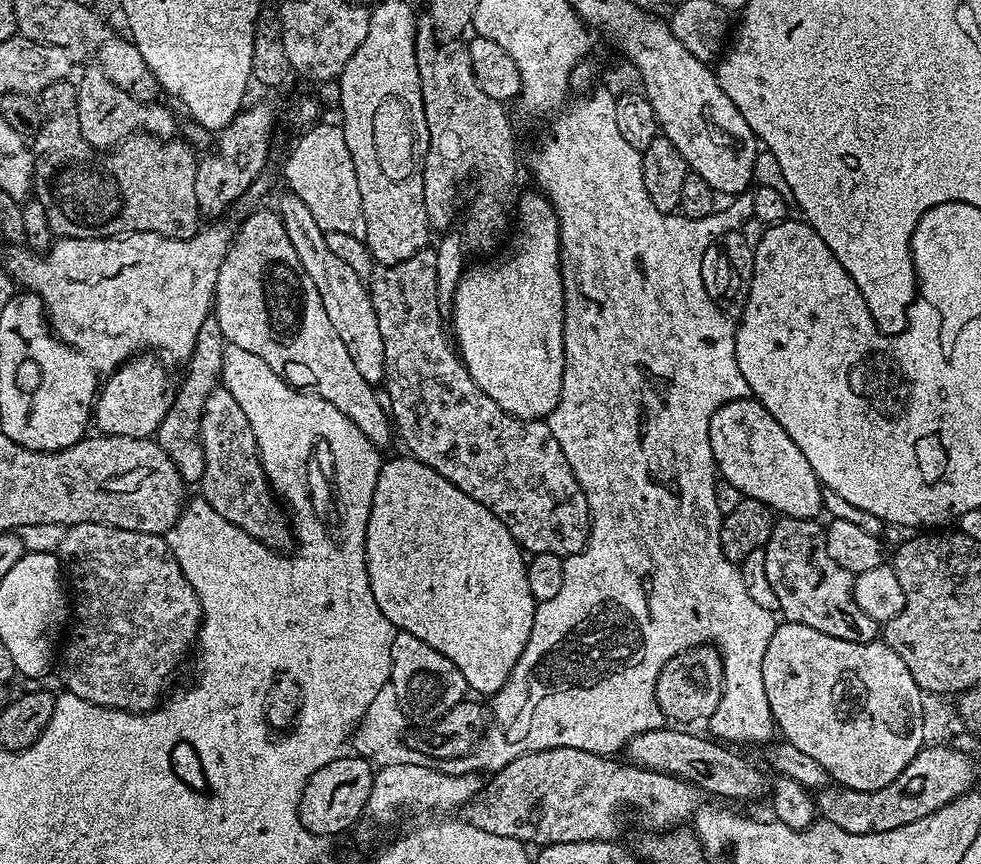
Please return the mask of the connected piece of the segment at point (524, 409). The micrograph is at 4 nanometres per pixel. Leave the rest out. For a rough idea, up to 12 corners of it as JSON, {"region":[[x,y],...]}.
{"region":[[519,197],[524,268],[465,267],[454,348],[498,406],[544,420],[564,369],[560,227]]}

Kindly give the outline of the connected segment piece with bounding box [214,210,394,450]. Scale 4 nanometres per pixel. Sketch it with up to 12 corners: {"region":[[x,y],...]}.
{"region":[[275,211],[239,221],[218,270],[225,341],[342,410],[394,428]]}

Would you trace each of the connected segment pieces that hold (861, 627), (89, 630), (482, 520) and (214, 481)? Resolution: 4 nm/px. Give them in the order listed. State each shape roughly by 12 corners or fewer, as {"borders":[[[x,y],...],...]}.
{"borders":[[[785,516],[764,543],[787,623],[877,639],[853,573],[816,520]],[[69,525],[56,674],[83,701],[159,705],[199,637],[161,535]],[[410,454],[364,561],[393,629],[491,698],[534,626],[525,553]],[[204,400],[199,495],[268,548],[293,541],[246,414]]]}

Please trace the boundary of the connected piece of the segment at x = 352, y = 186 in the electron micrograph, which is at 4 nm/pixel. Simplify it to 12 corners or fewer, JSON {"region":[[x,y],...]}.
{"region":[[339,123],[288,152],[287,191],[320,227],[366,234]]}

